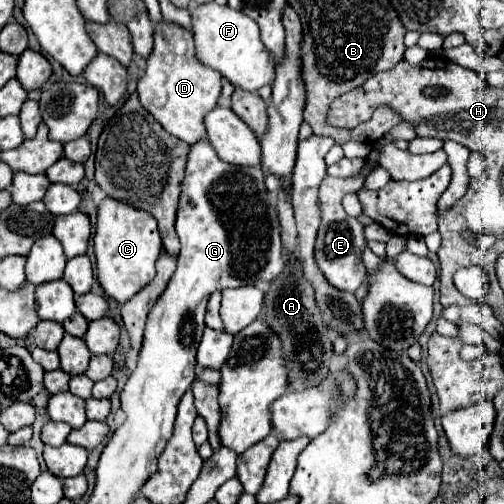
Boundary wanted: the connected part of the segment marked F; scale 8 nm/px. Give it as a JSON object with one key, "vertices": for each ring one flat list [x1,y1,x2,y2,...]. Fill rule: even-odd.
{"vertices":[[211,1,197,5,191,11,191,23,195,37,195,57,199,63,217,69,221,77,243,91,257,91,259,87,273,83,275,69,271,63,271,55,267,55,265,47,261,45,259,25,247,15,231,9,229,5,221,7]]}

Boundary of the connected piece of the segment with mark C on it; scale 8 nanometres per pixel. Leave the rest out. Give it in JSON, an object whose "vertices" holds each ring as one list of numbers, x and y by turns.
{"vertices":[[105,197,101,201,95,229,95,257,99,283,109,297,125,303,131,299,131,295,135,295,135,291,141,291,155,277,155,261,161,253,161,247,163,245,155,217,113,197]]}

